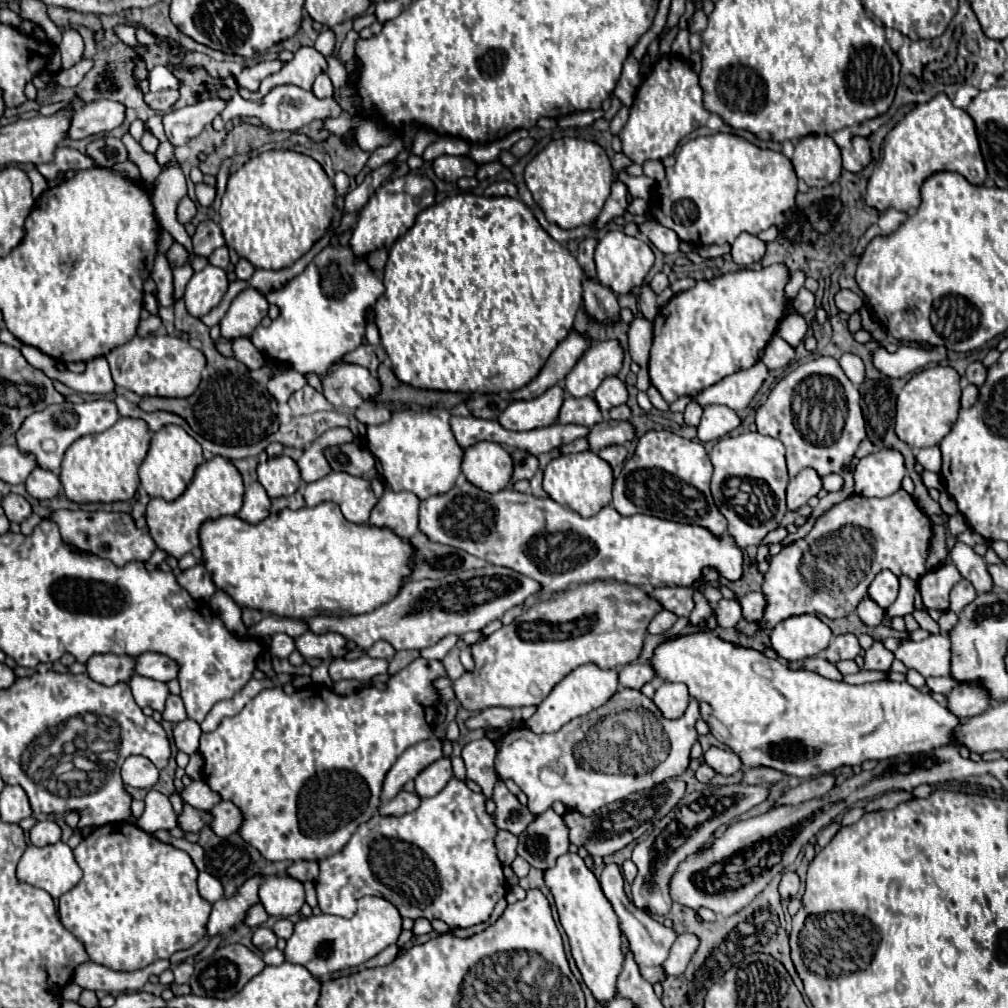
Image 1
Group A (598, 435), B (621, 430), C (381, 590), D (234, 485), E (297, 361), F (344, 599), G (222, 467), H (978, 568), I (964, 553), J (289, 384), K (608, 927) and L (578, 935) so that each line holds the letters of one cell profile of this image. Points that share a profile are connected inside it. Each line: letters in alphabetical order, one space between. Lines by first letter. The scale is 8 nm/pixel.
A B
C F
D G
E
H I
J
K L

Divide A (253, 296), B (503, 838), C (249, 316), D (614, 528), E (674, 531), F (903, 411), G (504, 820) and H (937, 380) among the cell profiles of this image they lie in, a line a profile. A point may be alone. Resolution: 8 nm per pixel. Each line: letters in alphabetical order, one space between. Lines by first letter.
A C
B
D E
F H
G

